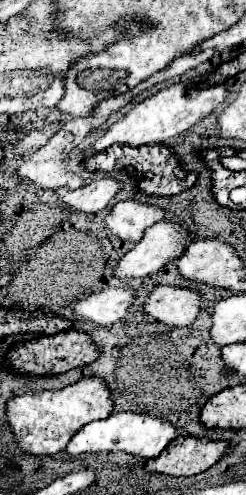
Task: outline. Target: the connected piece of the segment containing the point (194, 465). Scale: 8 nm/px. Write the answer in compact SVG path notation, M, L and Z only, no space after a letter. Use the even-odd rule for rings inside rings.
M176 437L156 459L146 461L146 471L172 477L196 475L212 467L226 451L224 441L206 441L194 437Z

